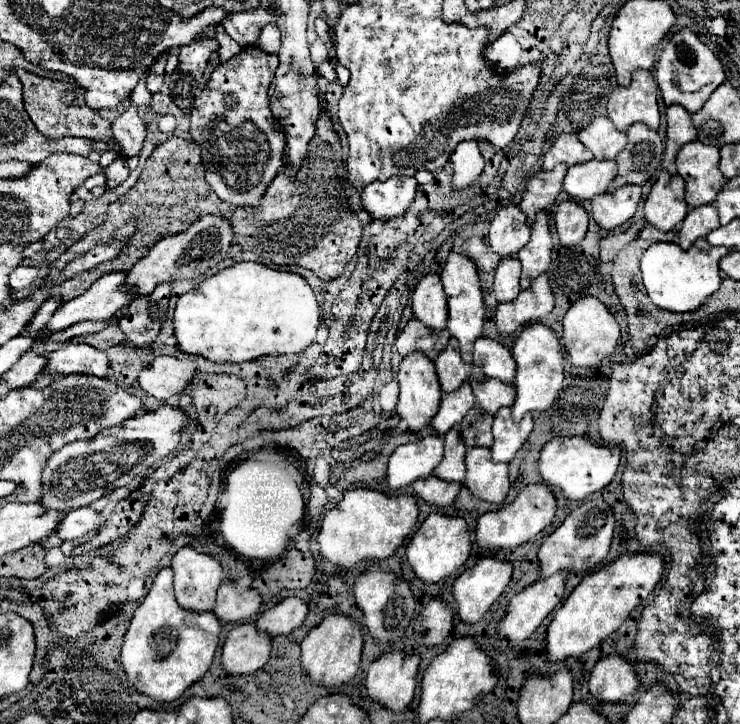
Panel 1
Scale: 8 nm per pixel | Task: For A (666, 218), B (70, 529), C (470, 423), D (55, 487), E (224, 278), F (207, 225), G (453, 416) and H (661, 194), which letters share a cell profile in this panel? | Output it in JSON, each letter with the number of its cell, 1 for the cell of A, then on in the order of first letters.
{"A":1,"B":2,"C":3,"D":4,"E":5,"F":6,"G":7,"H":1}

